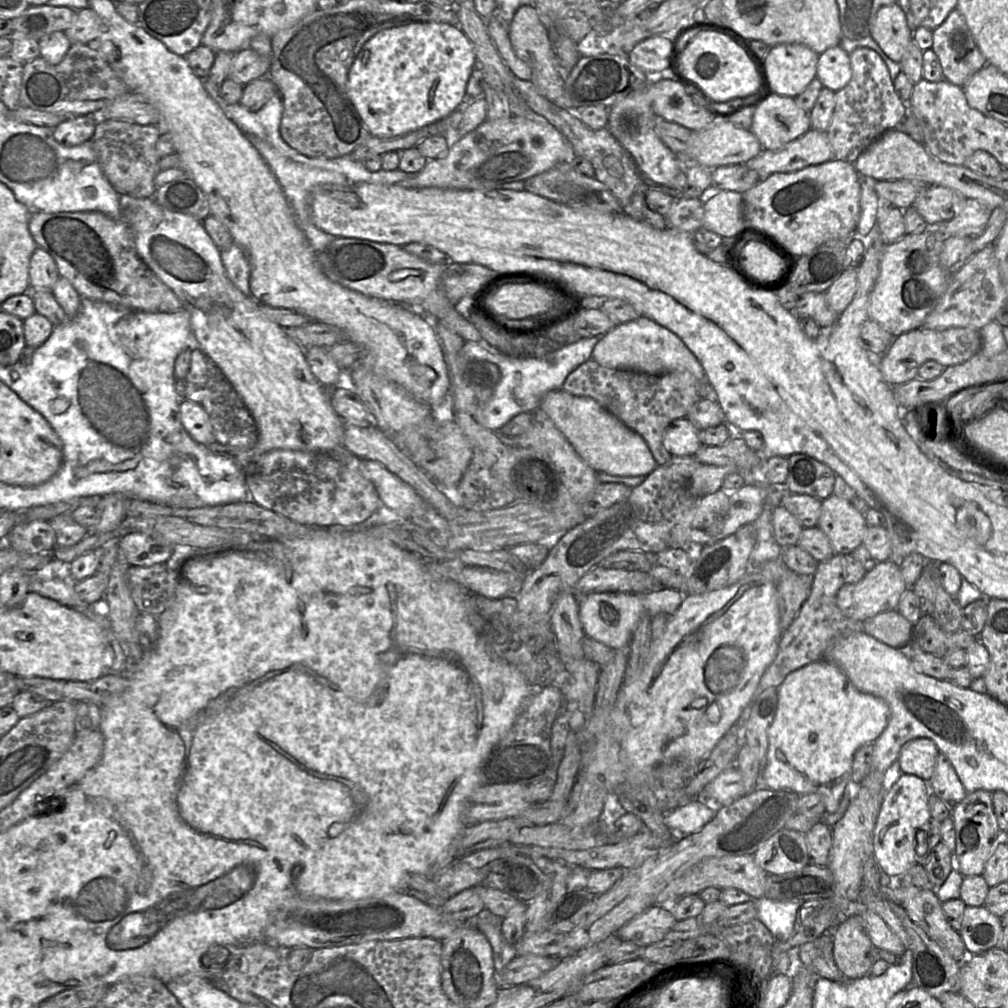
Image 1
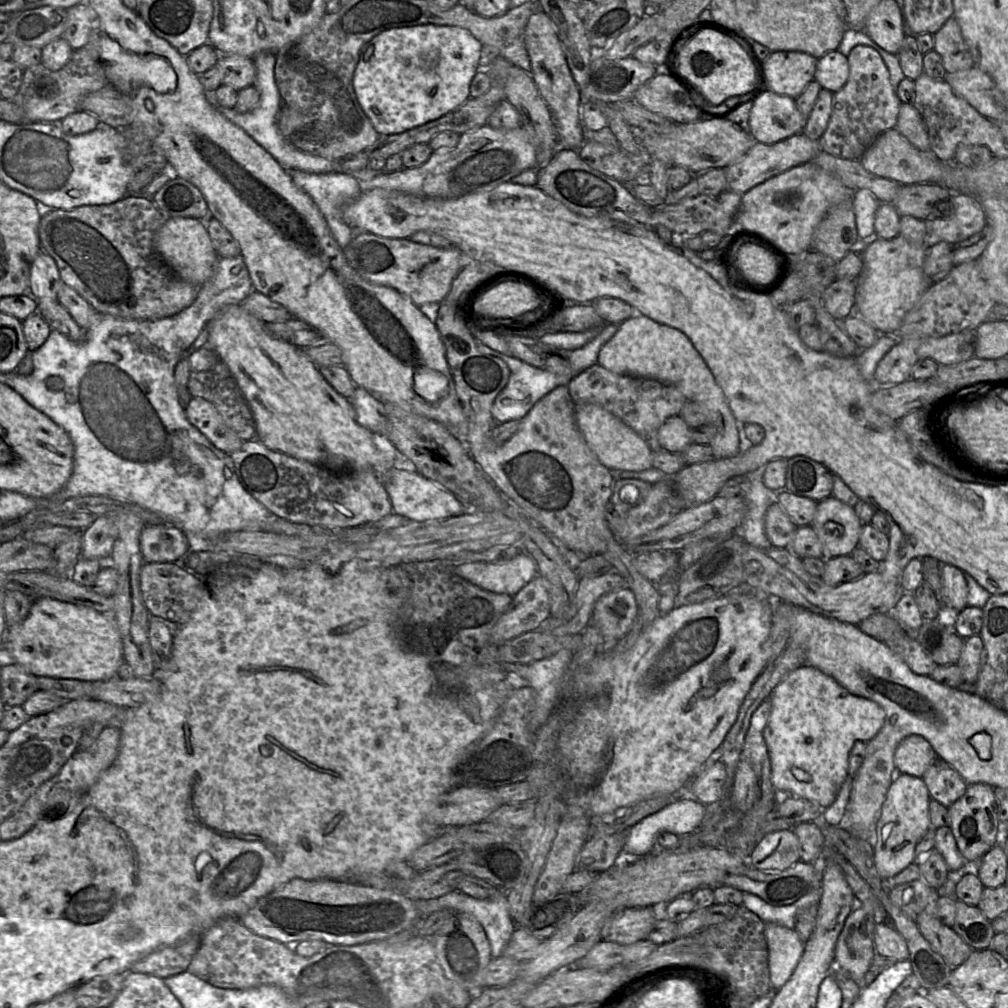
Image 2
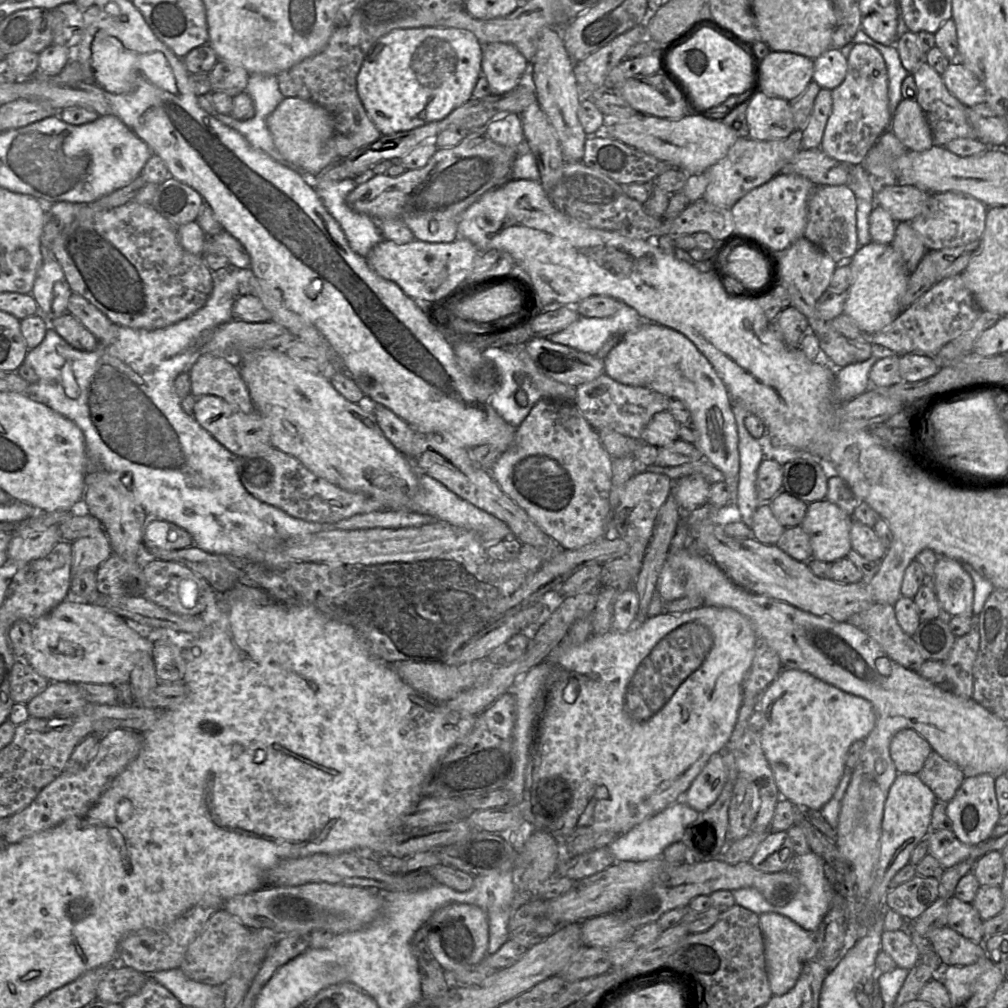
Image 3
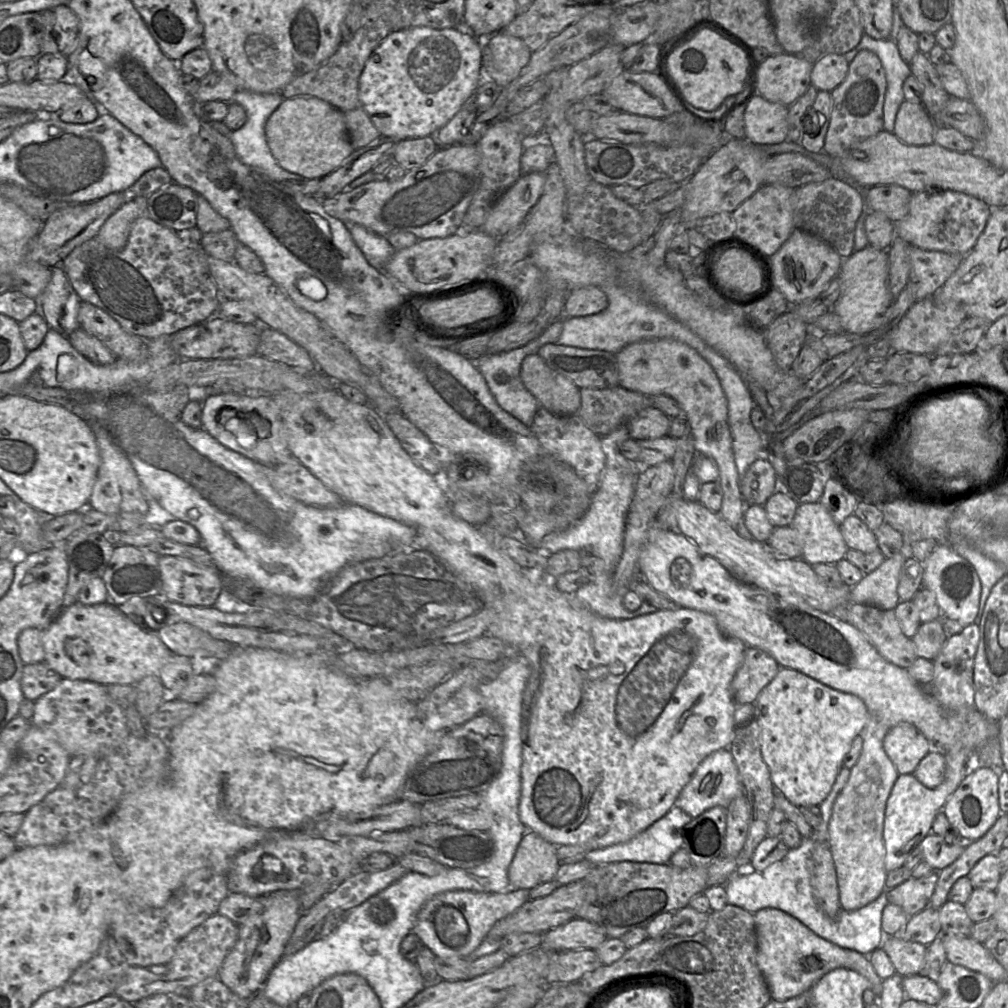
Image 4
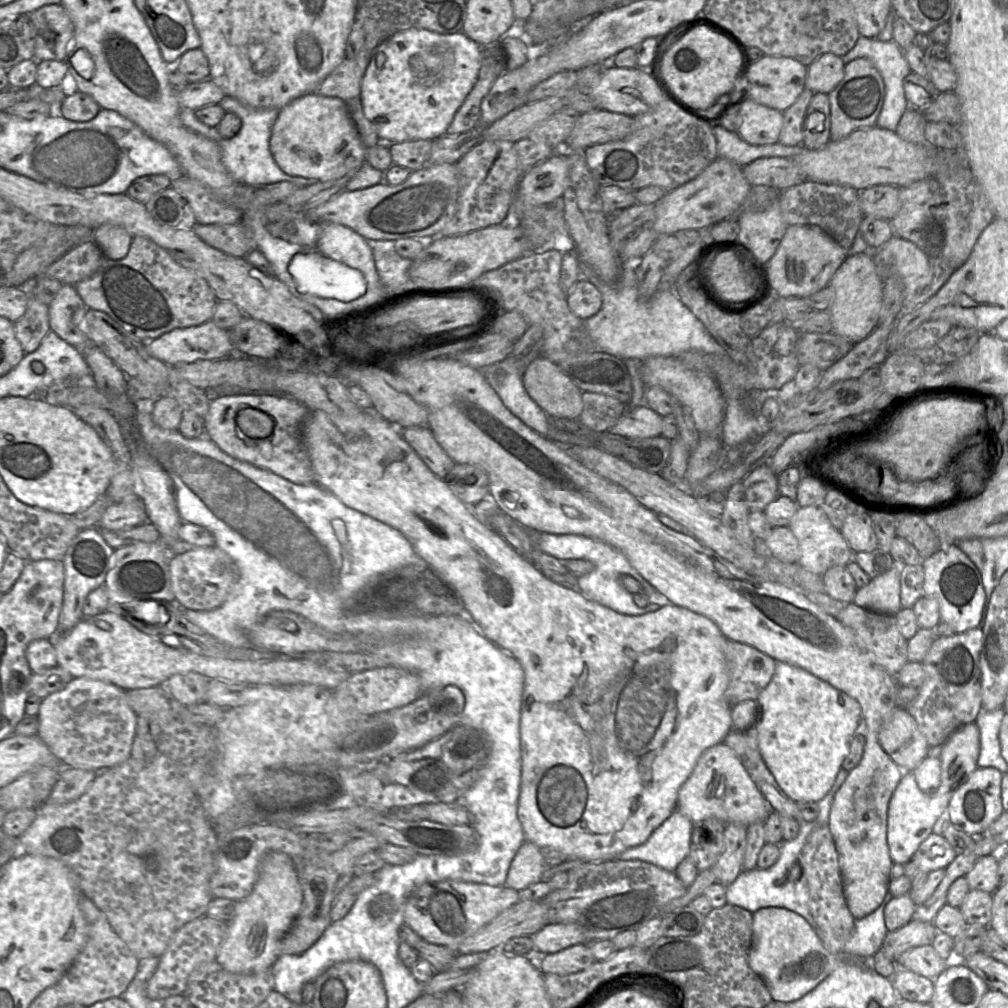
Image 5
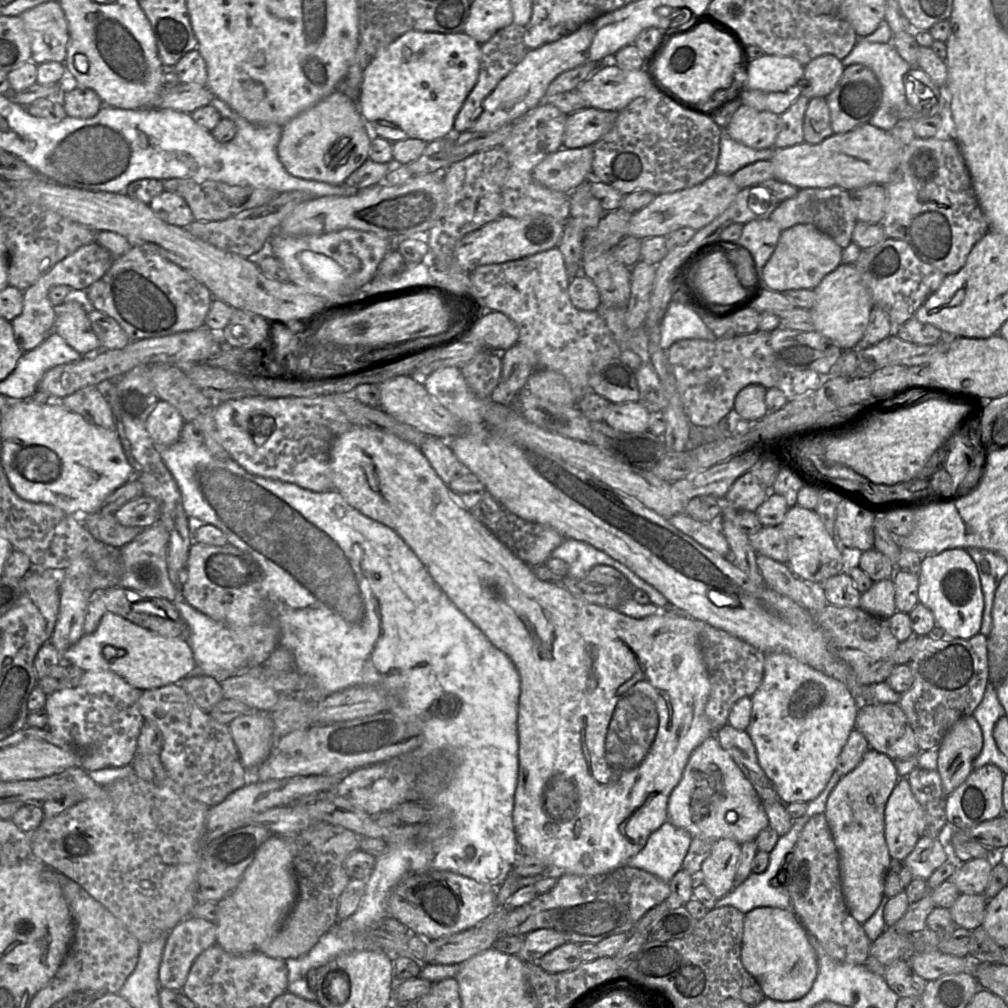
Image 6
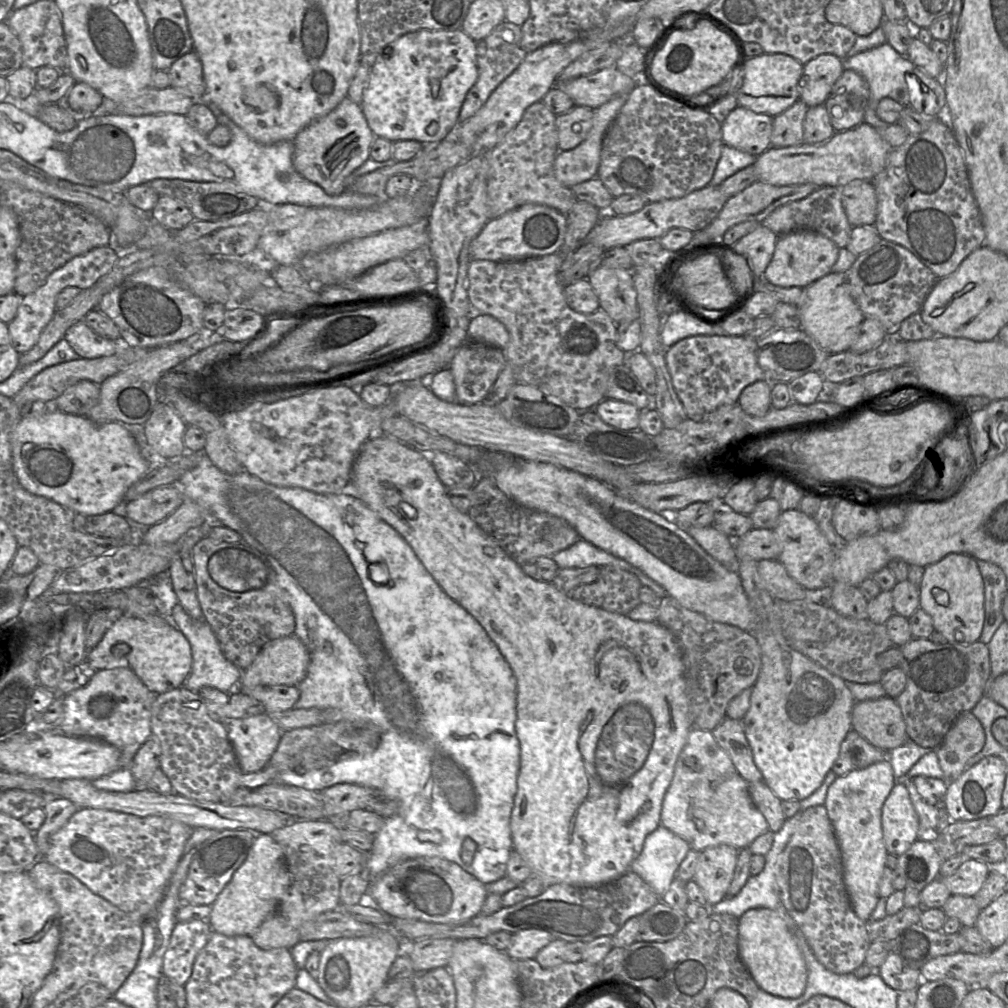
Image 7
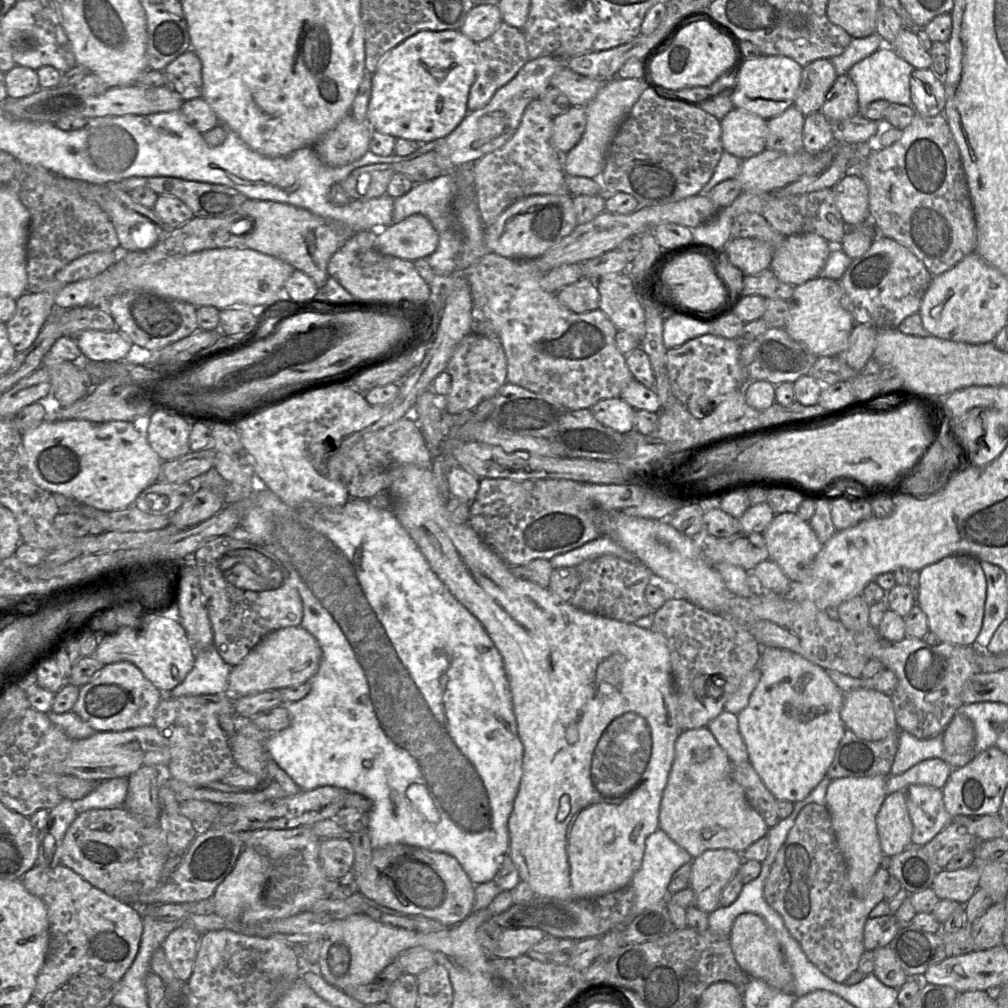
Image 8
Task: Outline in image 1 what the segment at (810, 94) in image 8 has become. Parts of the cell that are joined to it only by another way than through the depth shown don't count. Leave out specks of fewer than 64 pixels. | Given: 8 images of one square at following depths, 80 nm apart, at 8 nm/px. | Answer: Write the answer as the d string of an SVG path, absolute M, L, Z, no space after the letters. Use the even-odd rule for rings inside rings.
M840 45L828 48L819 55L816 78L825 88L837 92L851 80L850 54Z

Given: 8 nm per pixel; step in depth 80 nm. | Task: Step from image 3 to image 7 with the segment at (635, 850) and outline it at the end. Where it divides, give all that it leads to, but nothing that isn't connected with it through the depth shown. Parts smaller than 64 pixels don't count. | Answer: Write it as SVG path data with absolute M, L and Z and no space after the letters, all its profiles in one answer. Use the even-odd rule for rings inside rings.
M662 825L647 835L640 855L630 870L639 875L660 897L669 889L690 845Z

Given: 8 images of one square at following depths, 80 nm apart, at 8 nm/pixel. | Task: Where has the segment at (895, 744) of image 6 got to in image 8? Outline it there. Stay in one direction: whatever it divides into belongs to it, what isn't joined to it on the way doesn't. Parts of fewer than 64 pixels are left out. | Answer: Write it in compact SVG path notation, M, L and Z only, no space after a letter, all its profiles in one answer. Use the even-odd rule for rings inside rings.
M872 687L844 693L841 719L863 740L879 741L899 730L893 701Z

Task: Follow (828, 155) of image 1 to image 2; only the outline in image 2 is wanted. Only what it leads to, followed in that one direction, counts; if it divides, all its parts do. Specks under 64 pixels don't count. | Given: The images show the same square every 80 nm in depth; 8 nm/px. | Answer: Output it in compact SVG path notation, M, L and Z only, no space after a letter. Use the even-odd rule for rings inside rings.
M802 132L773 144L755 142L740 159L724 168L727 178L726 190L743 195L774 176L812 161L820 151L820 141L812 140Z

